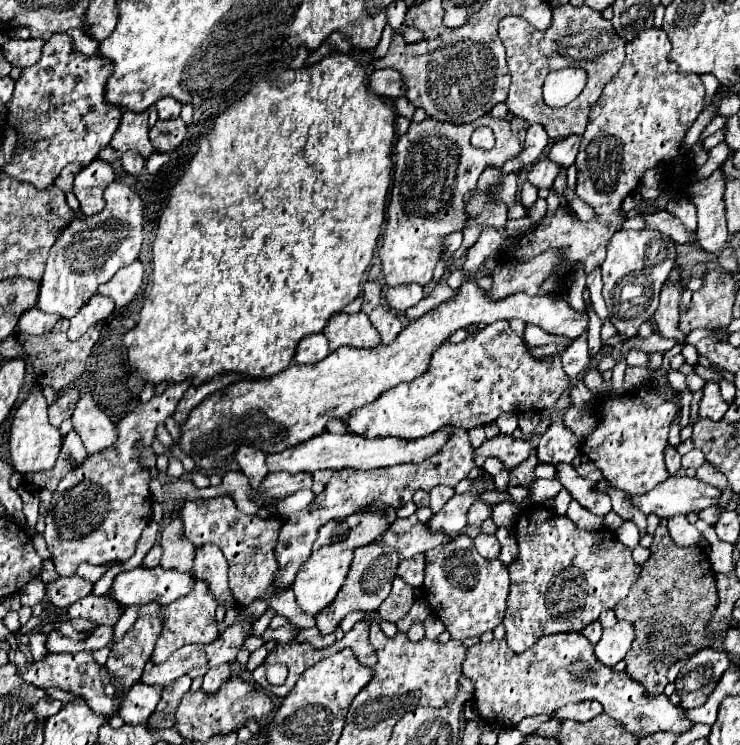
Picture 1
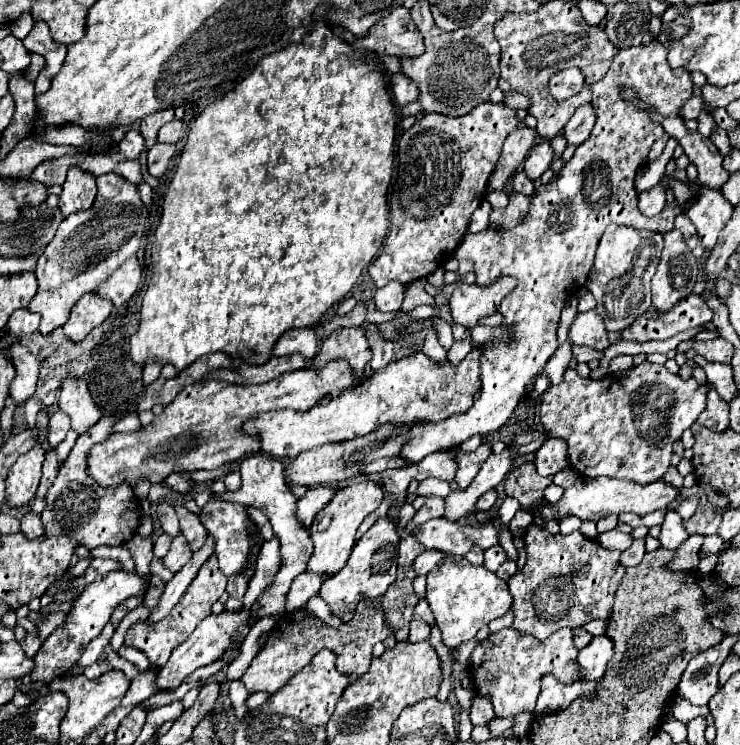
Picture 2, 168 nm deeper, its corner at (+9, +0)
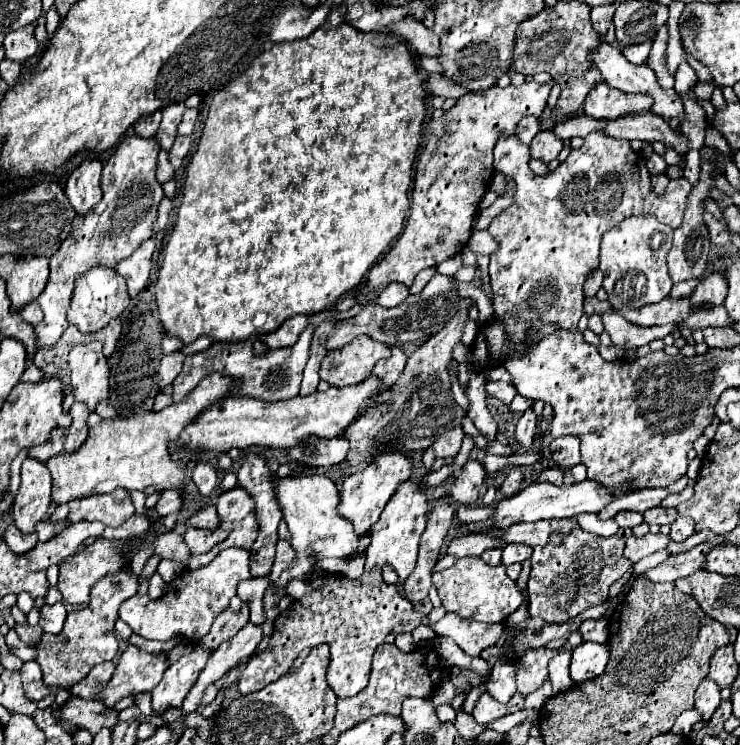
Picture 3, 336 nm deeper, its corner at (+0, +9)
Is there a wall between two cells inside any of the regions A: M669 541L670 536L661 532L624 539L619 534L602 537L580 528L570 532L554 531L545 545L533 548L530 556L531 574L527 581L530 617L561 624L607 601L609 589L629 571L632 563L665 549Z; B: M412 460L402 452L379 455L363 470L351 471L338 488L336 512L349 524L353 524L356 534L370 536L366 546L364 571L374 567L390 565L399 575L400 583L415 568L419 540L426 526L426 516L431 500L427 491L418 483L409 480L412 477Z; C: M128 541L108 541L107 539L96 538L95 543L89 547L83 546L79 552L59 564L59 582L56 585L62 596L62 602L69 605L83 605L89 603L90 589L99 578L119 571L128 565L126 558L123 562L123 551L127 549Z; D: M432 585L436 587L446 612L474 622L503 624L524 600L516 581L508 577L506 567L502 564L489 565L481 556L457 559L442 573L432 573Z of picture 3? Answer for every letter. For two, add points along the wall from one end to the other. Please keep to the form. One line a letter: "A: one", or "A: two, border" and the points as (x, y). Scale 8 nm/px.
A: two, border (625, 539), (623, 553), (631, 563)
B: two, border (408, 480), (405, 480), (394, 491), (368, 533)
C: one
D: one

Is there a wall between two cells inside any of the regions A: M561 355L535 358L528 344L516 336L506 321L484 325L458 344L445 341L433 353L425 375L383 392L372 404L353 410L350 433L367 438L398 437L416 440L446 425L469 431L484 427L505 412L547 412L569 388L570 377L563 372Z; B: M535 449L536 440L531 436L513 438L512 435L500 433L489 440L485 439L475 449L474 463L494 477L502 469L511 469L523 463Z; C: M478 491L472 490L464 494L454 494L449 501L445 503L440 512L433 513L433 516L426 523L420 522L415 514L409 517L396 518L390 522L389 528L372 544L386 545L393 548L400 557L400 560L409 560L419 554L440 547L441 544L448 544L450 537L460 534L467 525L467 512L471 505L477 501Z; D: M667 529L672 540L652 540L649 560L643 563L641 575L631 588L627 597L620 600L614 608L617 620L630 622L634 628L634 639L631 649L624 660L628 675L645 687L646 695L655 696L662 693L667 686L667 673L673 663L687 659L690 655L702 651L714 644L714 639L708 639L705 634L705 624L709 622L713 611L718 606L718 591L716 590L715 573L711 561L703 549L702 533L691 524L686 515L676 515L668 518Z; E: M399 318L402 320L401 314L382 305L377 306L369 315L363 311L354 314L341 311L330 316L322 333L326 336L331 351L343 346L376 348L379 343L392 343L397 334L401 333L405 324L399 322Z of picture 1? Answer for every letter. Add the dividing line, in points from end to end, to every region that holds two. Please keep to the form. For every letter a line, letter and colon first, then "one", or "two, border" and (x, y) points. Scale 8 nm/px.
A: one
B: two, border (506, 467), (496, 457), (489, 455), (482, 462), (482, 468)
C: two, border (426, 523), (425, 525), (430, 530), (443, 532), (450, 536)
D: two, border (673, 539), (675, 543), (681, 546), (702, 546)
E: two, border (368, 315), (370, 323), (382, 342)

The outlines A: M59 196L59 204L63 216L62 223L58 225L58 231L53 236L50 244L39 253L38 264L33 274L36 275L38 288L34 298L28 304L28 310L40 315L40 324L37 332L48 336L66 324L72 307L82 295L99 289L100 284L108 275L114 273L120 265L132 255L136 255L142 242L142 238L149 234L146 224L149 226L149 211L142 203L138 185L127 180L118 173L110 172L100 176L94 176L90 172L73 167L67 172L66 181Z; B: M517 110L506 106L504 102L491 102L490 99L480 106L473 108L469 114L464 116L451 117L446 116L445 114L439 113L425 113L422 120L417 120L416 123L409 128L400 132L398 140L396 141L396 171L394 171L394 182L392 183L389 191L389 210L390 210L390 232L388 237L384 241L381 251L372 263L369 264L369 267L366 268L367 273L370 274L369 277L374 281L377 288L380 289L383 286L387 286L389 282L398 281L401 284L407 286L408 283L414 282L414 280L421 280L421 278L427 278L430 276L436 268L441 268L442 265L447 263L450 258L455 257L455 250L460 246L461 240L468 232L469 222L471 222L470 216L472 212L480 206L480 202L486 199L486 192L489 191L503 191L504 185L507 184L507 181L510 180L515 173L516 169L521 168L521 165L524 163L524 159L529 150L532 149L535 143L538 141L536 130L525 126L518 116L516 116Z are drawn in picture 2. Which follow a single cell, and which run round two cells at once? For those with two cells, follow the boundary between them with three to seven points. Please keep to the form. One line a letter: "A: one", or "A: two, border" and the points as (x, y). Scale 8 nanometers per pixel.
A: two, border (97, 176), (95, 178), (96, 195), (91, 205), (86, 209), (75, 211), (65, 217)
B: two, border (521, 122), (505, 138), (502, 144), (499, 158), (489, 175), (486, 187), (488, 189)

